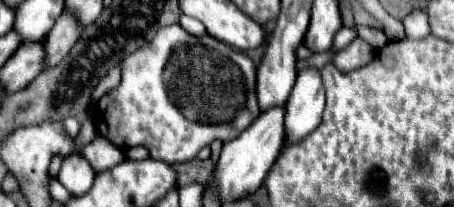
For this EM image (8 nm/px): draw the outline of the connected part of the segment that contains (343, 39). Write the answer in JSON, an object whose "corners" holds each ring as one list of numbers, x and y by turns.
{"corners":[[341,28,333,39,332,46,335,48,335,52,343,50,345,46,349,46,355,38,357,38,357,36,355,36,355,28]]}

